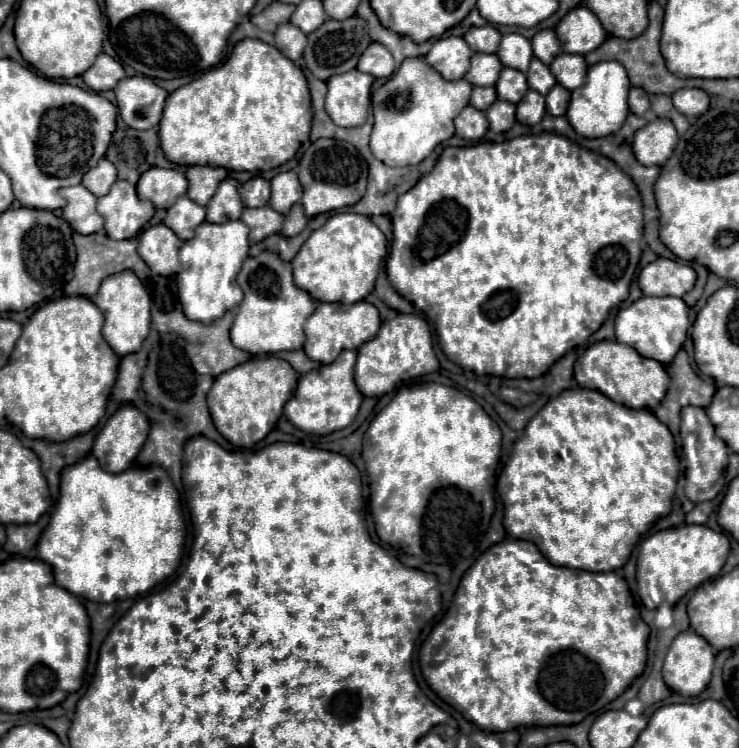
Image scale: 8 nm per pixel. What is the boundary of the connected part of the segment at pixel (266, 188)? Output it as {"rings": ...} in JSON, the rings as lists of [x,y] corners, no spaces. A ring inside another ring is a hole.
{"rings":[[[254,176],[240,186],[238,194],[240,194],[244,206],[250,206],[250,208],[266,206],[270,200],[270,182],[264,180],[262,176]]]}

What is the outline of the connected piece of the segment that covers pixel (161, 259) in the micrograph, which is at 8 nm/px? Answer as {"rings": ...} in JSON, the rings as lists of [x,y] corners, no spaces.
{"rings":[[[156,224],[138,238],[138,254],[158,276],[172,276],[182,270],[178,250],[184,242],[166,226]]]}

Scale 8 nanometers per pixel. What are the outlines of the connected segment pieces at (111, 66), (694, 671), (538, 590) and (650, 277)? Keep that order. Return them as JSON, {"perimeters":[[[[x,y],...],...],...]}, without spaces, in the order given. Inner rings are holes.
{"perimeters":[[[[98,54],[96,62],[82,74],[84,82],[94,90],[94,92],[104,92],[104,90],[112,90],[118,80],[122,80],[124,68],[120,62],[116,62],[112,56],[108,54]]],[[[680,632],[664,658],[664,682],[682,696],[700,694],[710,682],[714,654],[714,648],[696,632]]],[[[502,540],[488,548],[474,566],[462,576],[460,586],[452,598],[450,608],[444,618],[434,626],[430,636],[420,648],[420,668],[428,686],[452,706],[466,720],[474,722],[480,730],[486,732],[506,732],[518,726],[556,726],[556,724],[578,724],[586,716],[600,712],[608,702],[618,698],[642,672],[646,664],[646,642],[650,628],[640,618],[640,612],[634,604],[628,582],[616,572],[586,572],[564,566],[550,564],[540,550],[526,540]]],[[[656,258],[644,266],[638,276],[638,284],[644,296],[684,296],[694,288],[694,282],[696,272],[690,266],[668,258]]]]}

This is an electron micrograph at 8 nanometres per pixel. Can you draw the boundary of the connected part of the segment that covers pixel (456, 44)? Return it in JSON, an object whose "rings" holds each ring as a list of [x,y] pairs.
{"rings":[[[448,36],[448,38],[436,40],[424,58],[430,66],[436,66],[436,70],[440,70],[444,78],[458,80],[468,72],[472,50],[464,38]]]}

